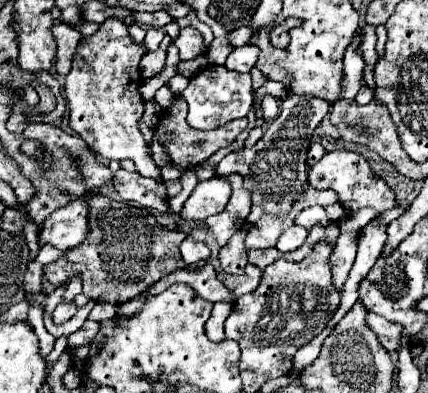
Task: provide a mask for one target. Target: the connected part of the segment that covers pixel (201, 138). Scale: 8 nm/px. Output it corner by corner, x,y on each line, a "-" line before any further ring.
174,96
172,106
162,112
162,116
160,116
160,120
158,120
156,128
154,128
156,140
164,146
170,162
176,164
180,170
196,168
198,164
208,160
216,150
230,146
238,138
238,134
248,126
248,120
240,118
240,120
232,120
232,124
226,124
224,128
216,128
216,130
210,130
210,132
200,132
200,130
194,130
194,128
188,126
186,121
187,113
188,105
182,100
182,96

